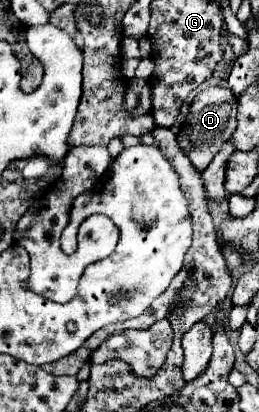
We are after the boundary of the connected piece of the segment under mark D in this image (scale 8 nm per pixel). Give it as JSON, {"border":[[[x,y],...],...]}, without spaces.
{"border":[[[208,87],[194,97],[176,141],[198,173],[208,167],[212,157],[222,149],[222,143],[232,137],[232,131],[236,129],[236,107],[238,103],[232,91],[226,87]]]}

